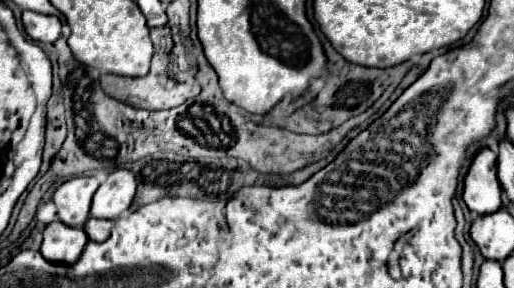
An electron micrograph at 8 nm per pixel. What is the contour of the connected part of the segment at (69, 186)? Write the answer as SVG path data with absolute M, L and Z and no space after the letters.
M75 177L65 181L53 195L59 219L69 227L83 227L89 219L91 199L99 181L95 177Z

